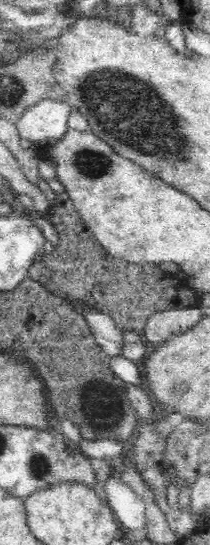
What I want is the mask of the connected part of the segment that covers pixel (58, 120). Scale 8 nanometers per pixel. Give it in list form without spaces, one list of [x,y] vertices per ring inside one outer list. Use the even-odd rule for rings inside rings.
[[[45,99],[24,111],[16,123],[20,137],[39,145],[49,139],[59,139],[68,130],[72,108],[66,101]]]

